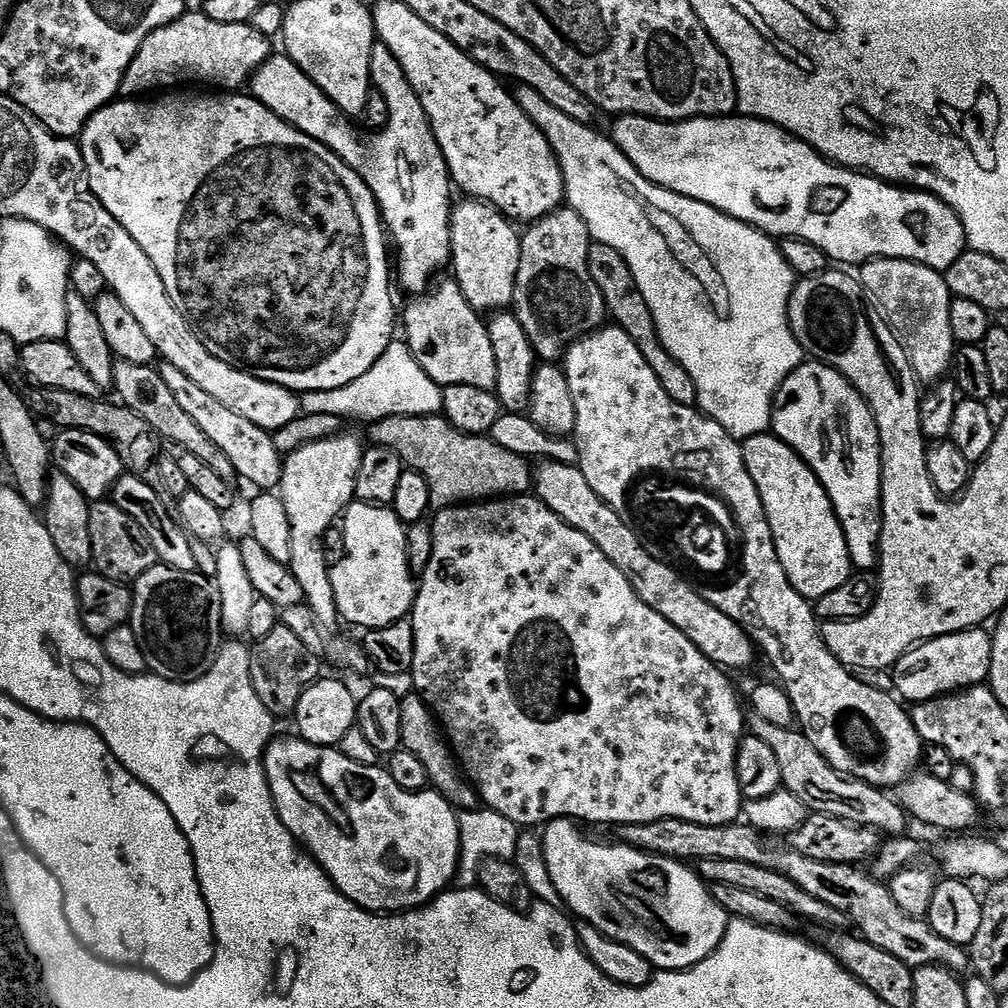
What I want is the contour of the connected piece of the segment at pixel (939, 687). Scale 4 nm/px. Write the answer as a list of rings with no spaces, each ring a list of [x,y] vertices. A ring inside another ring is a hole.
[[[983,627],[968,628],[964,632],[955,632],[949,636],[939,636],[933,640],[925,640],[916,645],[911,652],[900,657],[900,661],[890,669],[895,695],[909,705],[921,704],[939,696],[946,696],[949,692],[963,692],[965,688],[983,685],[992,674],[992,636],[984,633]]]

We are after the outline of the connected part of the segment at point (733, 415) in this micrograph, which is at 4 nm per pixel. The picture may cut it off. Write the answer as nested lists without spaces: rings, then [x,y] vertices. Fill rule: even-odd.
[[[517,87],[514,95],[522,110],[540,127],[552,147],[552,152],[556,155],[556,161],[560,163],[567,207],[573,208],[582,218],[582,222],[588,224],[588,232],[595,243],[614,246],[614,250],[622,254],[626,266],[630,266],[630,274],[634,274],[634,282],[638,282],[638,290],[642,298],[646,298],[646,306],[650,306],[650,314],[654,318],[654,326],[658,330],[662,346],[666,346],[668,353],[678,362],[682,362],[682,366],[686,366],[686,374],[694,378],[699,411],[714,422],[718,422],[731,436],[741,442],[747,440],[749,436],[765,435],[772,426],[772,399],[776,397],[778,386],[806,360],[804,348],[788,324],[788,303],[793,290],[796,289],[798,277],[790,262],[786,262],[786,258],[780,253],[779,243],[767,232],[752,228],[741,220],[735,220],[733,216],[719,212],[717,208],[711,208],[682,194],[674,194],[670,190],[659,188],[657,184],[651,184],[646,178],[642,178],[642,174],[638,174],[638,170],[626,158],[626,154],[622,154],[622,150],[618,150],[615,142],[605,133],[603,136],[602,133],[595,132],[592,124],[580,124],[574,118],[562,114],[562,110],[554,110],[554,106],[550,106],[550,102],[542,98],[542,94],[534,94],[532,88]]]

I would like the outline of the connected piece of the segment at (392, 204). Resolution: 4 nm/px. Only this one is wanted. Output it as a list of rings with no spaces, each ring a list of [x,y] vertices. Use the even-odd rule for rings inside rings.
[[[379,42],[372,46],[372,84],[375,91],[380,92],[386,102],[388,121],[383,128],[372,134],[368,144],[360,141],[359,134],[352,126],[353,121],[336,104],[330,102],[321,88],[287,54],[269,56],[268,61],[252,76],[250,92],[278,118],[293,124],[298,131],[326,145],[363,178],[366,186],[372,191],[377,206],[380,207],[380,219],[394,249],[394,268],[395,271],[396,268],[400,271],[400,284],[406,291],[412,292],[408,294],[420,294],[429,287],[428,279],[443,264],[445,267],[452,258],[450,218],[454,207],[454,199],[452,200],[454,185],[452,177],[448,175],[446,158],[432,133],[426,110],[414,86],[410,86],[410,78],[406,78],[406,70],[398,66],[398,58],[390,54],[388,47]]]

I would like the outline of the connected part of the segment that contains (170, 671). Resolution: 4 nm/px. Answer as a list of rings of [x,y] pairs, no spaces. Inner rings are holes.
[[[157,562],[153,568],[146,570],[146,574],[142,574],[135,580],[131,589],[132,619],[130,623],[134,634],[138,634],[142,654],[146,654],[148,672],[154,676],[161,676],[163,680],[174,680],[178,684],[194,682],[206,675],[210,666],[214,666],[222,647],[220,591],[215,583],[200,571],[187,572]]]

